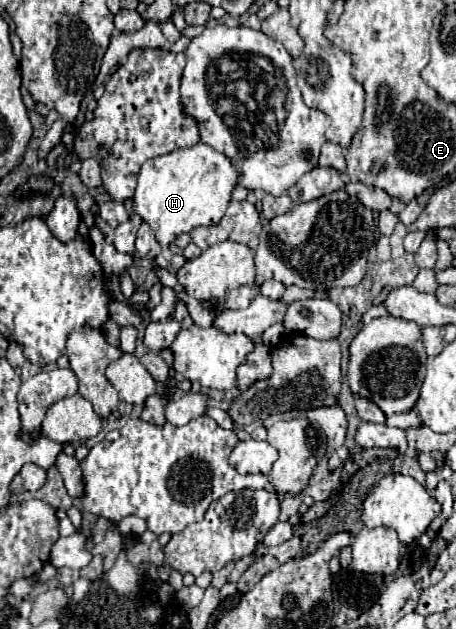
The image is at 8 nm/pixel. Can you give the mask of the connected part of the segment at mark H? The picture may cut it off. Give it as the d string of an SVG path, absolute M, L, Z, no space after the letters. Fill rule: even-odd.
M197 143L189 149L177 149L143 163L137 175L135 193L131 197L133 211L149 223L155 239L165 247L171 245L181 233L189 233L199 225L219 223L231 201L237 177L239 173L231 161L205 143Z

